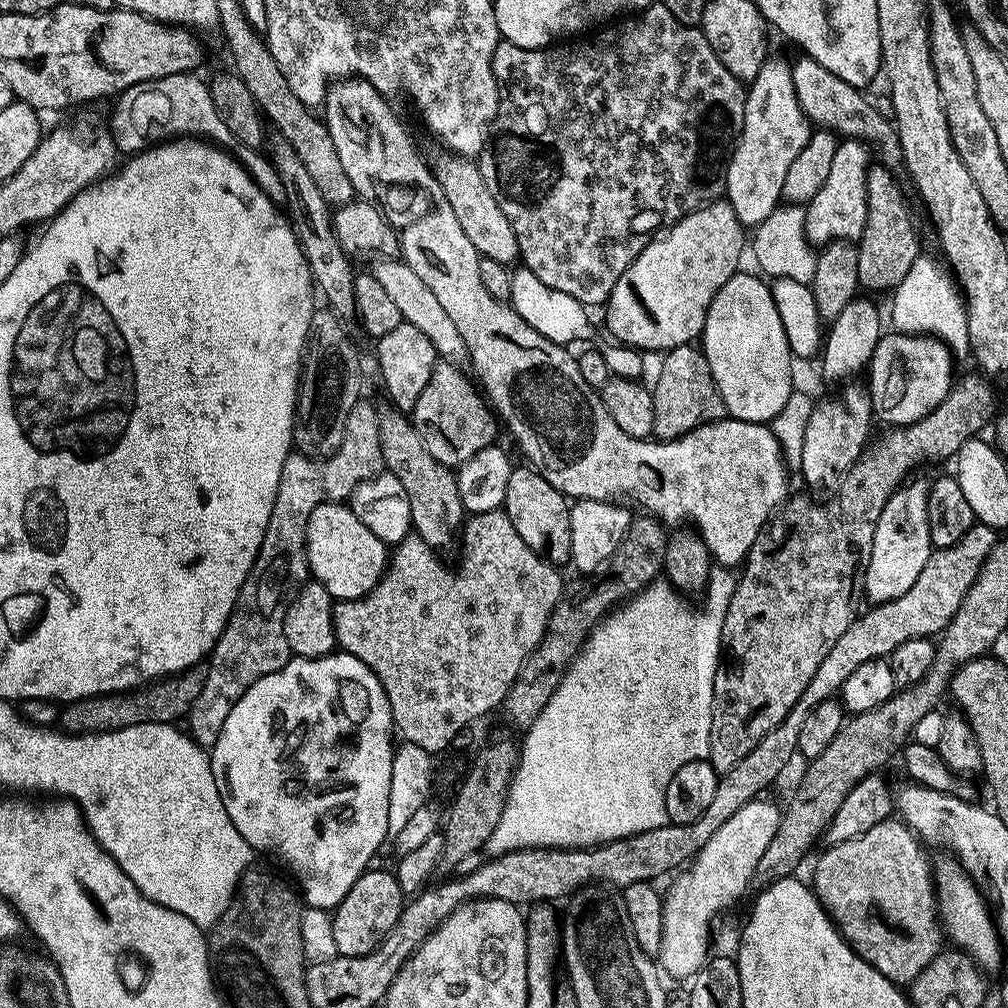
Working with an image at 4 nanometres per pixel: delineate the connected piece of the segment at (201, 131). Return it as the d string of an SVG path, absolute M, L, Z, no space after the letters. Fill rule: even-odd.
M192 72L170 74L166 78L130 86L115 97L114 104L116 109L112 112L110 135L116 143L117 153L147 152L149 148L173 138L195 138L225 150L237 147L234 134L226 130L226 122L222 122L222 118L218 118L218 110L214 110L214 98L208 84Z

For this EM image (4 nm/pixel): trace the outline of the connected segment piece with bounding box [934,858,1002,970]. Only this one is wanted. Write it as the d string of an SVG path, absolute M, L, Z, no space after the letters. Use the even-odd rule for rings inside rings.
M959 859L936 860L934 864L934 883L936 898L940 910L942 927L947 939L952 940L957 949L963 950L980 965L981 969L996 968L1000 964L1000 947L1002 941L996 926L993 913L984 905L977 885L968 875ZM976 887L976 888L975 888Z

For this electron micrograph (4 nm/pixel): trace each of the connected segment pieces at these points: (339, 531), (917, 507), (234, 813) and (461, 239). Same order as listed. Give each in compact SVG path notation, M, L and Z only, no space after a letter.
M344 502L319 504L306 526L306 558L311 579L326 586L333 601L362 598L384 576L390 559L389 549L352 512Z
M909 479L896 489L896 493L886 502L882 518L874 530L874 546L868 563L862 572L862 592L872 599L873 605L885 604L902 598L910 586L922 574L922 566L931 558L934 551L930 542L928 518L929 481Z
M337 650L313 660L301 656L289 659L288 665L282 671L258 678L258 682L254 682L254 686L250 686L246 694L238 698L234 710L230 710L230 718L226 718L226 726L222 726L222 734L218 734L218 742L210 749L214 782L218 782L218 794L222 794L222 806L226 806L230 822L234 822L238 834L246 838L253 850L277 856L296 875L295 883L302 893L303 903L309 908L337 908L346 898L346 894L350 894L350 886L354 886L360 875L369 871L371 864L368 863L375 858L376 851L383 846L384 840L389 839L388 807L394 751L392 736L394 737L392 711L386 698L386 690L382 690L382 682L378 682L366 662L354 658L348 652Z
M363 78L337 80L328 85L328 96L324 99L322 105L322 113L324 112L322 122L328 128L330 138L334 138L334 150L338 150L338 159L342 162L342 170L346 170L346 178L350 178L353 193L359 199L370 200L377 205L380 211L384 213L388 223L399 230L400 256L404 263L410 266L410 270L414 270L414 274L418 274L418 278L422 278L422 282L426 282L426 286L430 286L430 291L438 297L438 302L446 309L446 314L450 314L450 319L454 322L454 326L458 326L458 334L462 334L462 342L466 342L470 368L476 371L477 377L475 376L475 379L478 381L487 403L494 409L495 415L502 421L503 427L504 424L508 427L508 432L516 439L516 444L520 447L521 454L529 460L525 461L535 471L539 472L542 478L546 478L546 482L550 482L550 486L554 486L554 490L558 490L562 495L571 498L573 501L610 500L613 502L627 502L629 505L637 504L638 507L644 508L640 510L659 520L661 524L669 529L676 530L681 526L691 526L695 529L700 539L704 541L704 545L708 547L708 555L712 557L717 565L743 565L748 558L749 550L754 546L754 542L758 539L760 533L764 531L777 509L790 496L790 491L788 492L790 469L784 462L784 455L778 446L778 438L774 438L771 427L768 424L755 424L745 420L725 418L715 420L709 424L703 424L695 428L693 432L687 432L684 436L679 436L677 440L658 440L655 438L639 440L622 430L618 430L618 422L614 422L614 418L610 418L601 393L597 389L590 387L586 382L586 378L582 378L582 374L578 370L577 357L575 355L571 356L568 353L571 351L565 345L550 342L550 338L542 338L542 334L538 334L538 330L534 330L534 326L526 326L526 322L522 322L522 318L518 318L518 314L512 309L511 303L494 298L486 290L486 286L482 286L482 274L478 274L478 266L482 257L478 254L478 250L474 250L474 245L471 244L470 238L466 238L466 234L462 234L462 225L458 223L454 210L450 210L450 202L446 202L446 194L442 194L442 186L436 180L435 171L429 165L428 168L424 165L423 160L416 153L415 146L412 145L411 138L404 133L404 128L399 118L392 113L392 108L388 104L391 103L383 94L378 90L374 90L374 86L370 86L370 82L366 82Z

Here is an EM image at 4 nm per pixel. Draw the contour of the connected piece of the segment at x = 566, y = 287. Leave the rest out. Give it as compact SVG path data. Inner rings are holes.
M654 2L649 8L635 13L631 18L621 19L617 24L620 24L617 28L605 27L600 30L605 32L598 33L593 40L577 48L572 42L560 42L547 48L523 48L501 39L494 50L492 69L497 84L502 86L504 97L496 112L496 120L492 123L492 133L478 157L480 173L486 186L490 186L490 194L494 194L494 202L502 206L502 214L506 214L506 218L510 218L510 226L514 226L523 267L538 274L546 286L562 290L562 294L570 294L570 298L578 298L586 306L603 305L607 301L618 278L622 278L634 258L642 254L642 250L657 234L671 228L695 208L701 208L703 204L710 204L725 195L728 163L744 130L748 97L742 81L734 78L734 74L722 66L718 54L714 54L710 42L706 42L703 27L678 22L678 18L666 10L664 3Z

